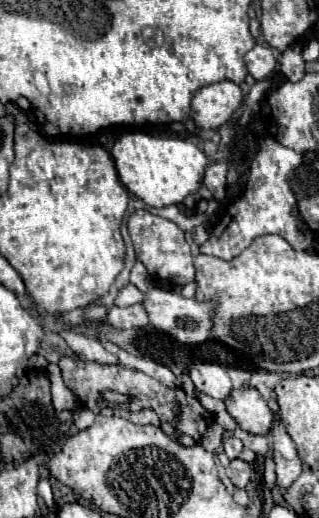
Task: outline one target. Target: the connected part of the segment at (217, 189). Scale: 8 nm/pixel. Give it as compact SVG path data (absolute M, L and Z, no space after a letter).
M217 160L207 168L205 178L203 178L203 184L207 186L207 190L211 190L213 196L219 198L219 202L225 196L225 176L227 176L227 162Z

